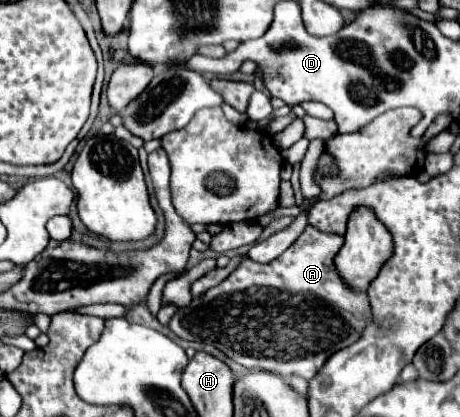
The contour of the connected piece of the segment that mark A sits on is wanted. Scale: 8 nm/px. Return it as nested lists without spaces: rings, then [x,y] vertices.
[[[309,224],[303,234],[273,262],[259,264],[243,258],[219,286],[207,290],[207,294],[199,298],[193,298],[189,306],[179,308],[169,322],[169,328],[183,340],[205,340],[245,368],[271,370],[283,378],[297,374],[309,380],[333,352],[355,344],[365,326],[373,322],[367,292],[353,292],[335,270],[333,260],[341,246],[343,236],[323,234]]]

